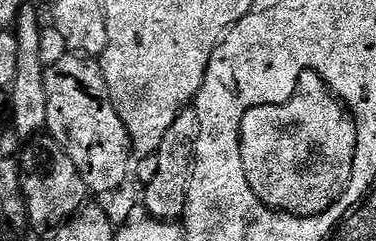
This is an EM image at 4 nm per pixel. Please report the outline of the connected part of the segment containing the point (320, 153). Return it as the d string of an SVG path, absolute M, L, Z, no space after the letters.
M307 70L300 75L291 99L267 102L249 110L241 120L240 134L245 177L269 208L293 216L317 216L326 212L350 184L357 128L315 71Z

